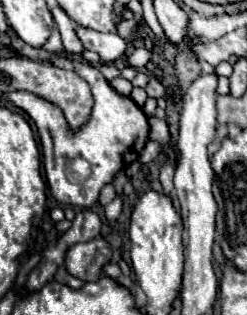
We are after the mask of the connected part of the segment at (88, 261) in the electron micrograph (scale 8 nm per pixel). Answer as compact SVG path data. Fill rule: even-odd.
M105 239L75 243L65 253L67 271L81 281L97 281L103 275L103 267L109 261L111 261L111 247Z

